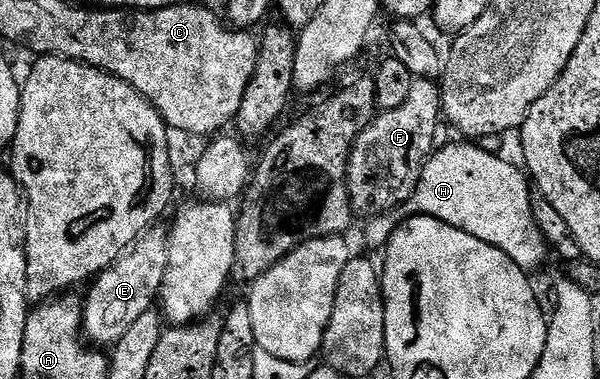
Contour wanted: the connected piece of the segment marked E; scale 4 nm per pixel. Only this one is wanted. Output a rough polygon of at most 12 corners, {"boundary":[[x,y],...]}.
{"boundary":[[155,225],[93,279],[82,329],[113,347],[155,309],[168,268]]}

